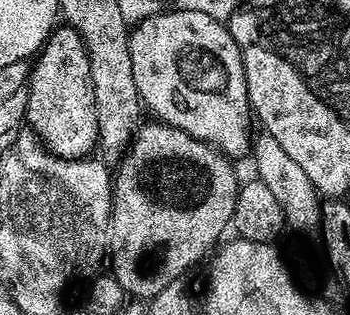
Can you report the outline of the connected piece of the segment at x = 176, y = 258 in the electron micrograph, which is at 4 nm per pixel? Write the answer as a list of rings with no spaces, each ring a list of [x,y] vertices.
[[[159,119],[148,120],[152,121],[145,120],[133,133],[111,178],[110,233],[116,236],[117,245],[111,272],[125,294],[132,296],[133,293],[136,299],[156,297],[162,287],[170,287],[174,279],[187,274],[191,265],[198,264],[213,252],[214,246],[225,236],[224,228],[227,230],[231,226],[236,192],[242,184],[241,178],[236,178],[236,169],[232,166],[235,164],[220,150],[194,139],[194,135],[174,125],[165,125]]]

